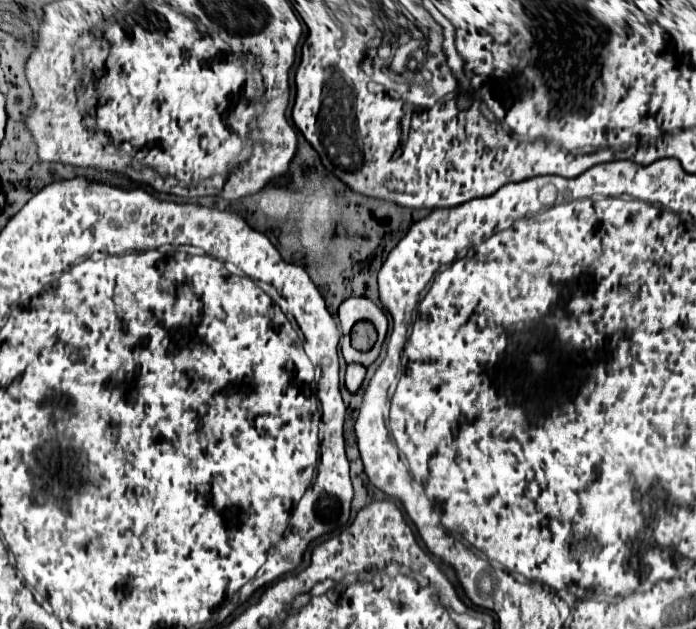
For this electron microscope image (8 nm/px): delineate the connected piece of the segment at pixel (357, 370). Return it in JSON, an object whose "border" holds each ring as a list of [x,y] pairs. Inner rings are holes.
{"border":[[[347,365],[345,373],[345,387],[349,393],[357,393],[365,379],[365,367],[363,365]]]}

